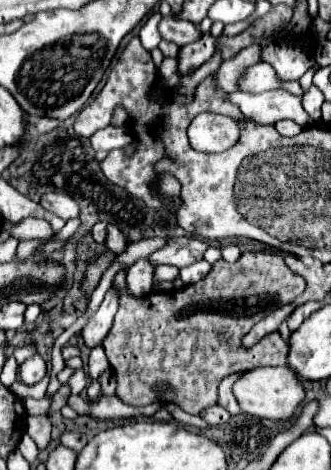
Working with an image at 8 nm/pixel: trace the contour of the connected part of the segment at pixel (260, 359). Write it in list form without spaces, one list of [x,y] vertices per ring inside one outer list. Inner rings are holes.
[[[243,252],[235,264],[219,260],[213,264],[213,270],[201,282],[193,286],[183,286],[181,290],[171,292],[151,292],[143,298],[135,298],[127,290],[127,272],[119,270],[111,288],[121,292],[119,312],[113,328],[105,338],[105,354],[117,376],[115,394],[131,406],[147,406],[157,400],[177,404],[189,414],[199,414],[203,408],[209,408],[217,402],[217,386],[229,374],[247,372],[257,366],[283,366],[287,358],[287,344],[279,332],[267,334],[261,342],[243,348],[243,336],[265,316],[271,304],[293,300],[305,290],[305,280],[297,276],[283,262],[283,256],[271,252]],[[165,386],[167,390],[159,394],[155,388]]]

